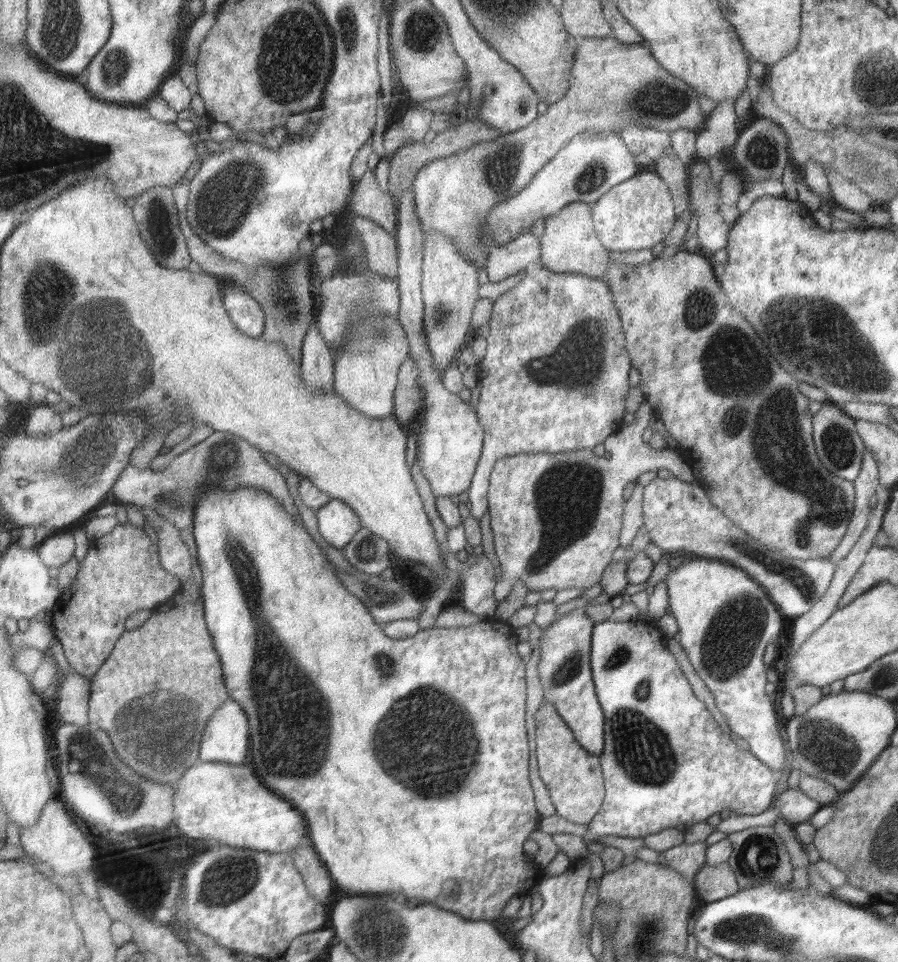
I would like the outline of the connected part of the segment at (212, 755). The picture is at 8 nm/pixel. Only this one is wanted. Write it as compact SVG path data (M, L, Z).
M230 698L214 715L204 735L202 758L206 762L244 764L252 750L250 715Z

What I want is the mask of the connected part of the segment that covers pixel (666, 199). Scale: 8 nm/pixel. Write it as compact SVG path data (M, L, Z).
M646 171L612 187L592 204L592 208L596 234L609 251L651 249L658 242L663 242L680 218L666 182L658 174Z

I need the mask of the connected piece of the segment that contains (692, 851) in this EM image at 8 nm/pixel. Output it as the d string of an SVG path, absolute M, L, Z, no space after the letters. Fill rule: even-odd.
M698 841L693 844L682 843L668 850L662 850L667 864L676 869L680 875L688 881L694 882L696 873L706 865L706 841Z

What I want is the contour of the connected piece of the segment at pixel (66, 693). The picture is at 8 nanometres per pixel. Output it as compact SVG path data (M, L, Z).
M69 674L55 695L59 700L60 718L66 723L89 726L91 723L92 682L84 675Z

